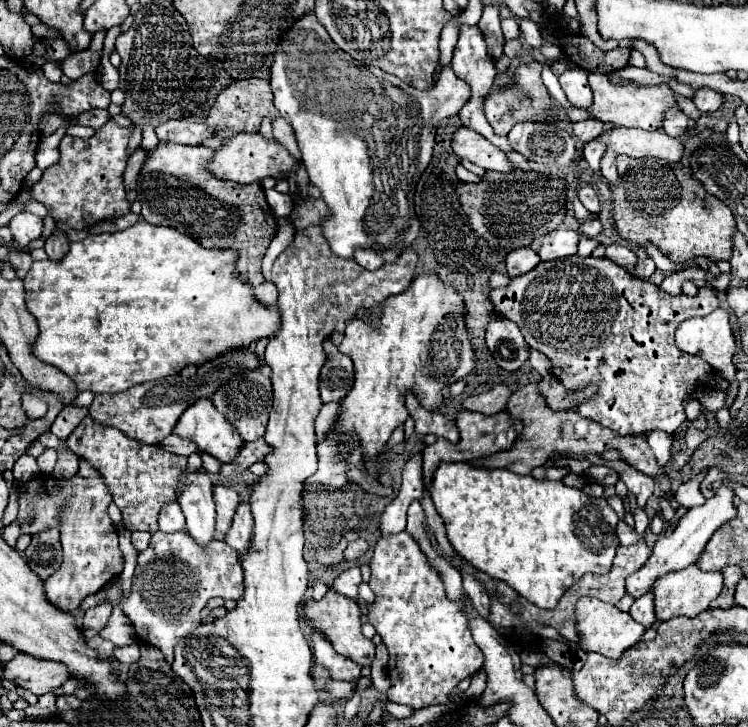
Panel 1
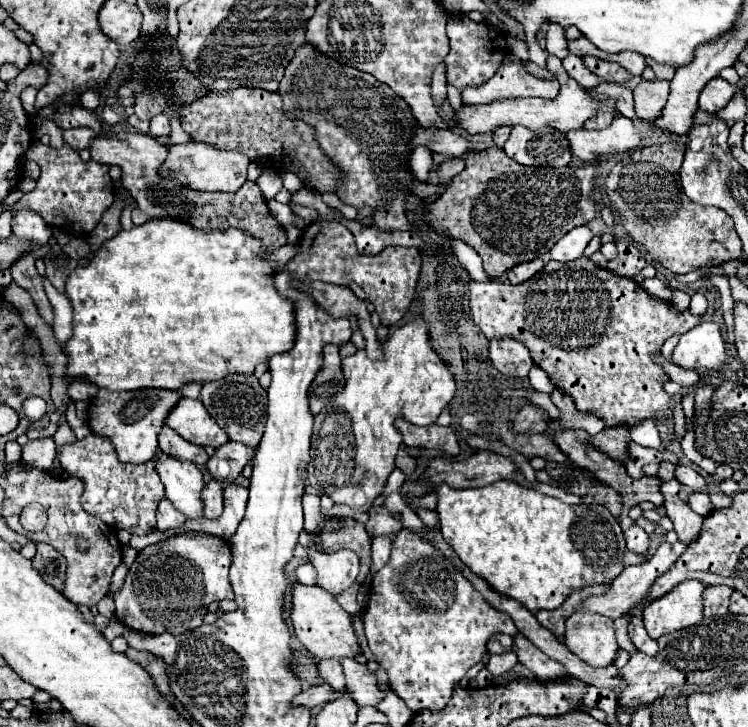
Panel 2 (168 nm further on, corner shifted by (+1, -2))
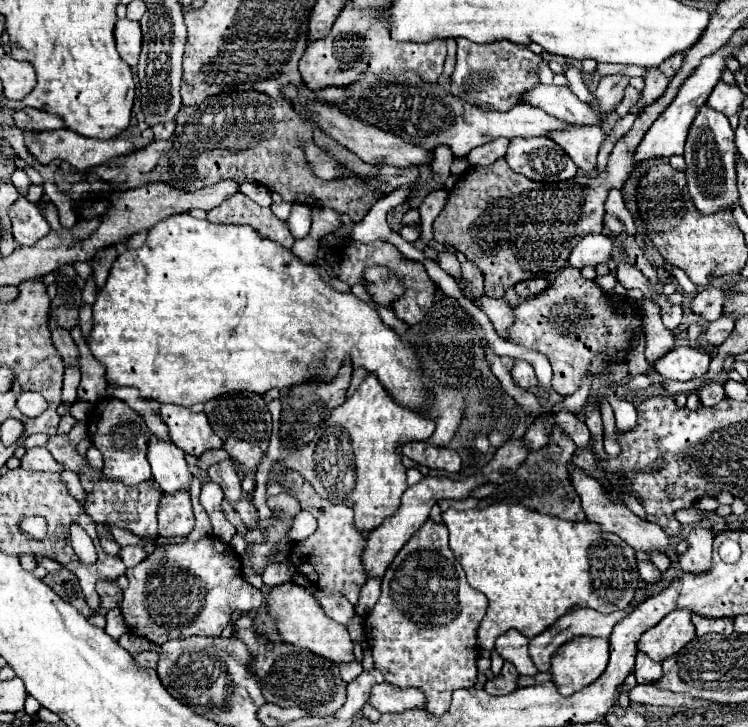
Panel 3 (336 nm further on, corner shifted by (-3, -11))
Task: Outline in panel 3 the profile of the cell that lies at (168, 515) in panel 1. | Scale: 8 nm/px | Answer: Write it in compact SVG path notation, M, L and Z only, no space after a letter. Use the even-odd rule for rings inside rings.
M178 492L176 496L162 494L158 508L158 534L160 536L188 536L194 528L190 494Z

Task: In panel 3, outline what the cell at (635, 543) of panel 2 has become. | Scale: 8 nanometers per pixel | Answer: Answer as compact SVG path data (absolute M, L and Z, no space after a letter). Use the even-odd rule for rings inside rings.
M644 560L644 562L638 562L638 570L640 570L640 578L644 582L656 582L662 578L660 570L650 562L650 560Z

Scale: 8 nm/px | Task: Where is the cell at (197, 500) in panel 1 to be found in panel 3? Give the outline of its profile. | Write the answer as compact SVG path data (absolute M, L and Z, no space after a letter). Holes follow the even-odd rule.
M150 436L148 462L152 466L152 478L158 482L162 492L176 494L190 490L194 476L188 468L184 450L180 450L172 442L162 442L156 436Z

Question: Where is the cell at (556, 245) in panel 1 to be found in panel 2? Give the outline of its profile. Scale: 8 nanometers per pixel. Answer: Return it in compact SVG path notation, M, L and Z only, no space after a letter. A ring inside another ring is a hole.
M574 227L570 233L566 233L550 251L554 261L576 261L578 257L582 257L586 245L590 243L590 239L594 237L594 233L588 227Z

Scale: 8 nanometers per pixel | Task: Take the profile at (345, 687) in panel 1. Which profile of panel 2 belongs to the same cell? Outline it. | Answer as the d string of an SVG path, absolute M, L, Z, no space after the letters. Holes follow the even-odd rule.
M326 683L326 685L320 685L320 687L306 687L306 689L302 689L294 699L292 699L292 705L302 705L302 707L308 707L308 709L312 709L312 707L322 707L322 705L326 705L328 701L332 701L332 699L336 699L340 693L336 693L334 689L330 689L330 685Z

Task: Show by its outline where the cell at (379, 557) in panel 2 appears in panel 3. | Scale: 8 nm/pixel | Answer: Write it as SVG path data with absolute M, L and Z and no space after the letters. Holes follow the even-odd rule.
M368 578L364 588L362 588L362 594L360 594L360 602L356 606L356 614L366 618L368 612L374 608L378 596L380 596L380 578Z

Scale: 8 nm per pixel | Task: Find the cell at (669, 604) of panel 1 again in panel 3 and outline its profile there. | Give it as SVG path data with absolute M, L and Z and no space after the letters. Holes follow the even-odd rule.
M682 608L670 612L660 620L660 624L646 630L640 638L638 650L646 652L656 662L662 662L668 656L680 652L694 636L696 628L692 624L692 610Z

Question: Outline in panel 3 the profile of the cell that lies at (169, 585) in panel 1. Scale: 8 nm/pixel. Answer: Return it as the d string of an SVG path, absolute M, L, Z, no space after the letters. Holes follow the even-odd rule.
M202 538L198 542L184 542L174 546L158 548L154 554L146 556L138 566L126 570L128 588L124 590L122 598L122 616L128 630L140 638L146 638L154 644L164 644L174 638L186 636L220 636L222 628L230 622L234 612L248 614L262 606L262 592L248 584L242 576L242 564L238 554L230 544L220 540Z

